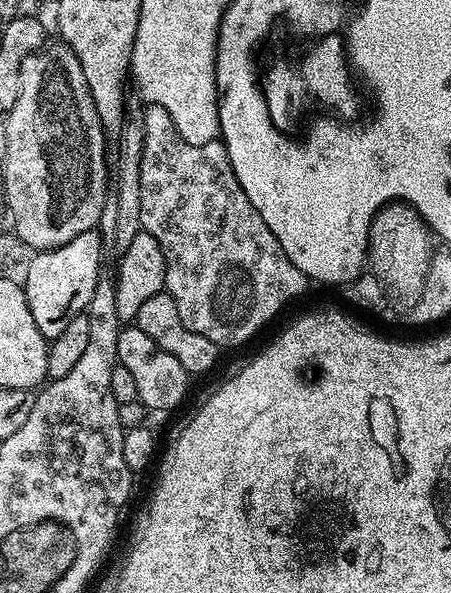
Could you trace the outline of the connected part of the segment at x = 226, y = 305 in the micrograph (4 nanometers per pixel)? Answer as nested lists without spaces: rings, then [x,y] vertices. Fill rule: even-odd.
[[[148,105],[140,117],[145,129],[139,182],[142,188],[141,227],[159,242],[165,259],[164,291],[175,302],[179,318],[187,330],[211,338],[219,346],[245,344],[284,304],[305,292],[307,278],[293,265],[279,246],[279,238],[271,234],[263,214],[251,206],[251,198],[243,194],[235,170],[227,158],[220,139],[207,146],[191,146],[175,130],[171,114],[163,106]]]

